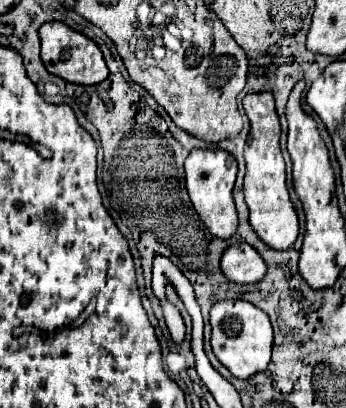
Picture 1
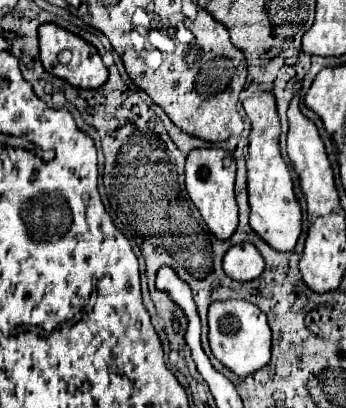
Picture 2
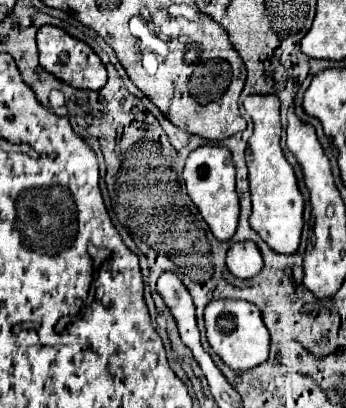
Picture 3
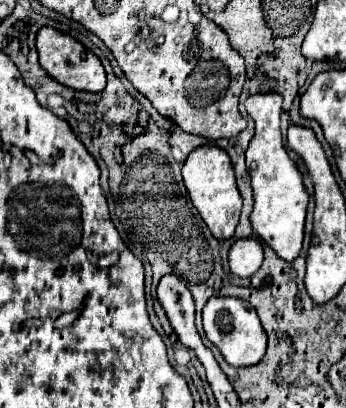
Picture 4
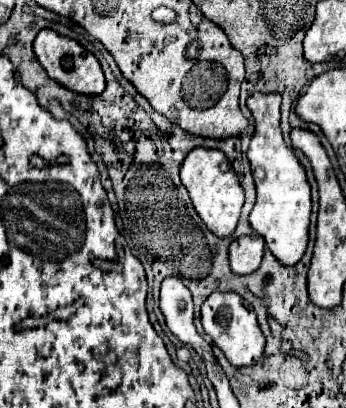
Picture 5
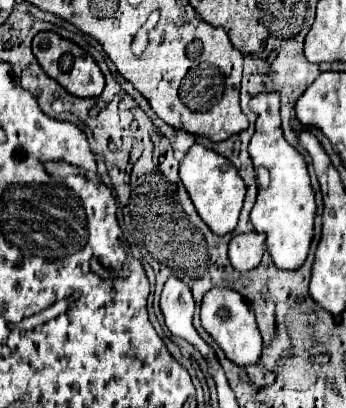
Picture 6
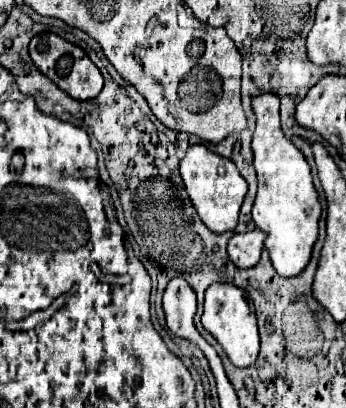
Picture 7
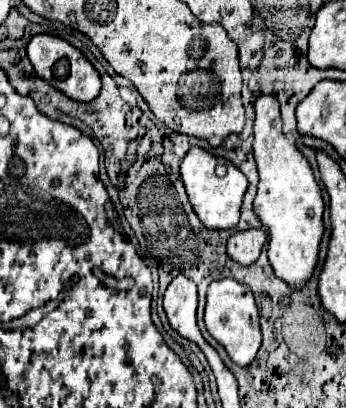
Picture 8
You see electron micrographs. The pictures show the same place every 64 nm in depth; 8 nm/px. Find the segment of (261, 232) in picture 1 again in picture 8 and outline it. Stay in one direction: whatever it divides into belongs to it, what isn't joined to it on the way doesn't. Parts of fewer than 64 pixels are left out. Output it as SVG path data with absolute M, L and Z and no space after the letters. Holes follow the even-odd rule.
M258 96L254 110L254 160L260 174L254 214L268 232L268 260L276 276L292 286L300 286L312 276L318 244L324 234L324 202L320 196L320 186L314 180L308 160L282 132L278 100L272 96Z

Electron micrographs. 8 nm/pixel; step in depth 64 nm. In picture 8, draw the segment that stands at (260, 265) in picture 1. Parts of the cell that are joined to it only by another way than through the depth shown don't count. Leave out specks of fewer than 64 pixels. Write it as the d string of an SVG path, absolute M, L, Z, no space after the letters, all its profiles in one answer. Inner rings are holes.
M250 228L244 232L236 232L228 240L228 256L242 266L250 266L258 260L266 238L268 238L266 230L262 230L262 228L258 228L258 230Z

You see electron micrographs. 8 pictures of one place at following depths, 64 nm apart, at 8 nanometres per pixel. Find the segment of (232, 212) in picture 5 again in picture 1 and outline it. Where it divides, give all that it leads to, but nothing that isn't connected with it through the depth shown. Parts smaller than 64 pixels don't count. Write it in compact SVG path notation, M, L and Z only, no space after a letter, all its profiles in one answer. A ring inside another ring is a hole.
M192 150L186 158L184 168L186 168L186 188L194 204L194 210L200 214L202 222L212 232L212 236L228 240L238 226L236 206L232 200L232 188L238 174L234 156L228 154L226 150Z

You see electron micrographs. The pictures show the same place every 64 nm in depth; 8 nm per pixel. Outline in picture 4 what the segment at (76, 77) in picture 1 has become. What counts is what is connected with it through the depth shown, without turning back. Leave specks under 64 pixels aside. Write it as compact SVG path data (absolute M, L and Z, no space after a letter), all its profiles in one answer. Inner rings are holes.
M46 26L36 36L36 48L40 54L40 66L60 84L74 90L88 90L88 92L100 92L106 86L106 72L102 62L72 36Z

